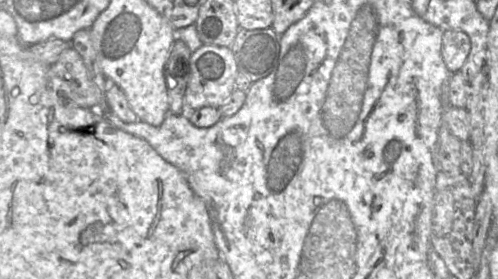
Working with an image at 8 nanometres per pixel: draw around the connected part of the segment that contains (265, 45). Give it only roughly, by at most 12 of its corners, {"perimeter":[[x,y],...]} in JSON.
{"perimeter":[[272,27],[239,29],[229,47],[238,72],[253,83],[280,54]]}

